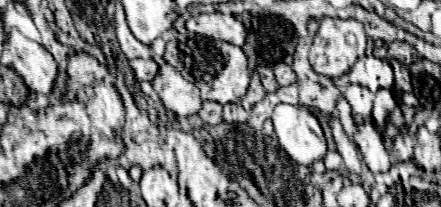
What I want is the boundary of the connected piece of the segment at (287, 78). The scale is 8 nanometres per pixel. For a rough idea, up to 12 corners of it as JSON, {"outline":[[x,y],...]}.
{"outline":[[286,63],[274,65],[278,85],[296,83],[296,73]]}

